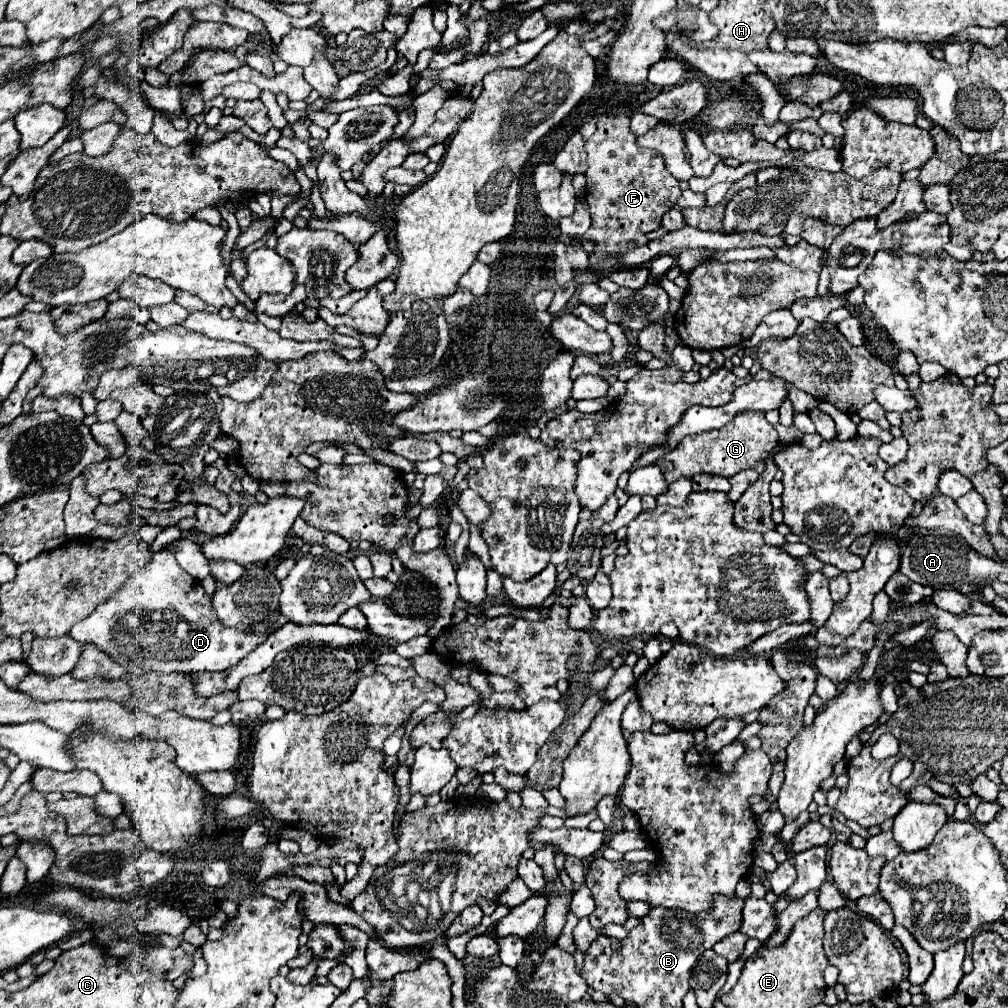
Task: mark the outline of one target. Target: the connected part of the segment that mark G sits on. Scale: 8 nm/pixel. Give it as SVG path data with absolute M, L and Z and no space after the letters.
M743 412L743 414L737 414L721 430L709 430L709 432L685 436L673 452L657 460L657 466L663 470L663 476L669 484L679 478L691 478L693 474L699 474L699 472L731 478L733 474L747 468L755 472L763 472L765 458L777 444L779 444L777 430L765 420L765 412Z

